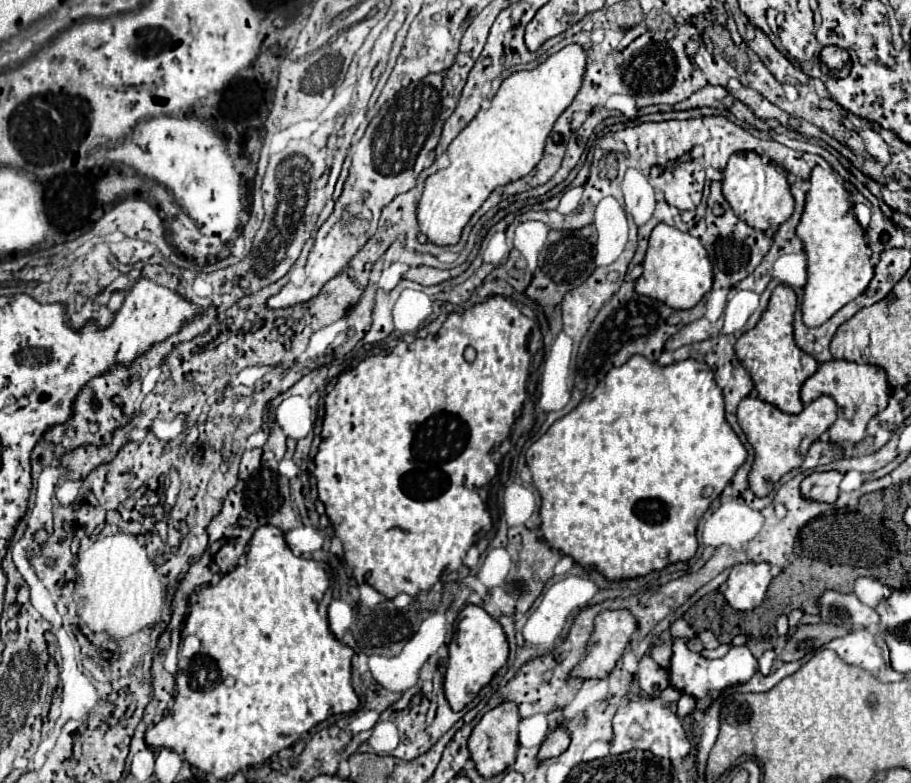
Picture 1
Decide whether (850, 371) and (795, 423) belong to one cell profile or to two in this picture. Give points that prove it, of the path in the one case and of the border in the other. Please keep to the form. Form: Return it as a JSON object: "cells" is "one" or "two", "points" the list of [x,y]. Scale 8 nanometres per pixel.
{"cells":"two","points":[[805,405],[825,395],[830,396],[830,398],[836,401],[838,405],[837,420],[828,428],[828,431]]}

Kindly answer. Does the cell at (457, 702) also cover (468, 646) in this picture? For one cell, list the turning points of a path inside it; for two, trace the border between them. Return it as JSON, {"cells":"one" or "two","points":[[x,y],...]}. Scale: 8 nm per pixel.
{"cells":"one","points":[[459,685],[478,671]]}

